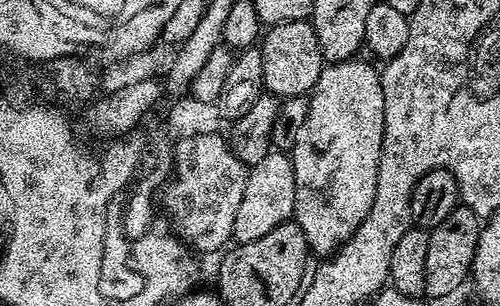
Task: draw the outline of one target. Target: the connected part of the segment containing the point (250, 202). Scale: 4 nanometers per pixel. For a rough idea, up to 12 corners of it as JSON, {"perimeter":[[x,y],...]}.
{"perimeter":[[270,149],[248,167],[232,241],[293,218],[295,168]]}

